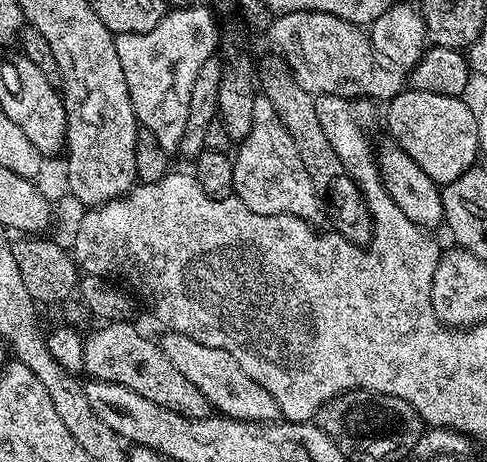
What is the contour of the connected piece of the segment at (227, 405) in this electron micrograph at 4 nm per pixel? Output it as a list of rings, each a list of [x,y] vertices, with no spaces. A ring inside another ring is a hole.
[[[190,339],[182,343],[184,344],[183,361],[181,360],[183,373],[198,387],[201,395],[205,395],[208,406],[216,414],[232,417],[238,421],[275,423],[280,420],[281,414],[273,395],[269,395],[265,387],[249,379],[249,375],[241,371],[237,359],[233,359],[229,351],[221,351],[217,347],[205,347]]]

